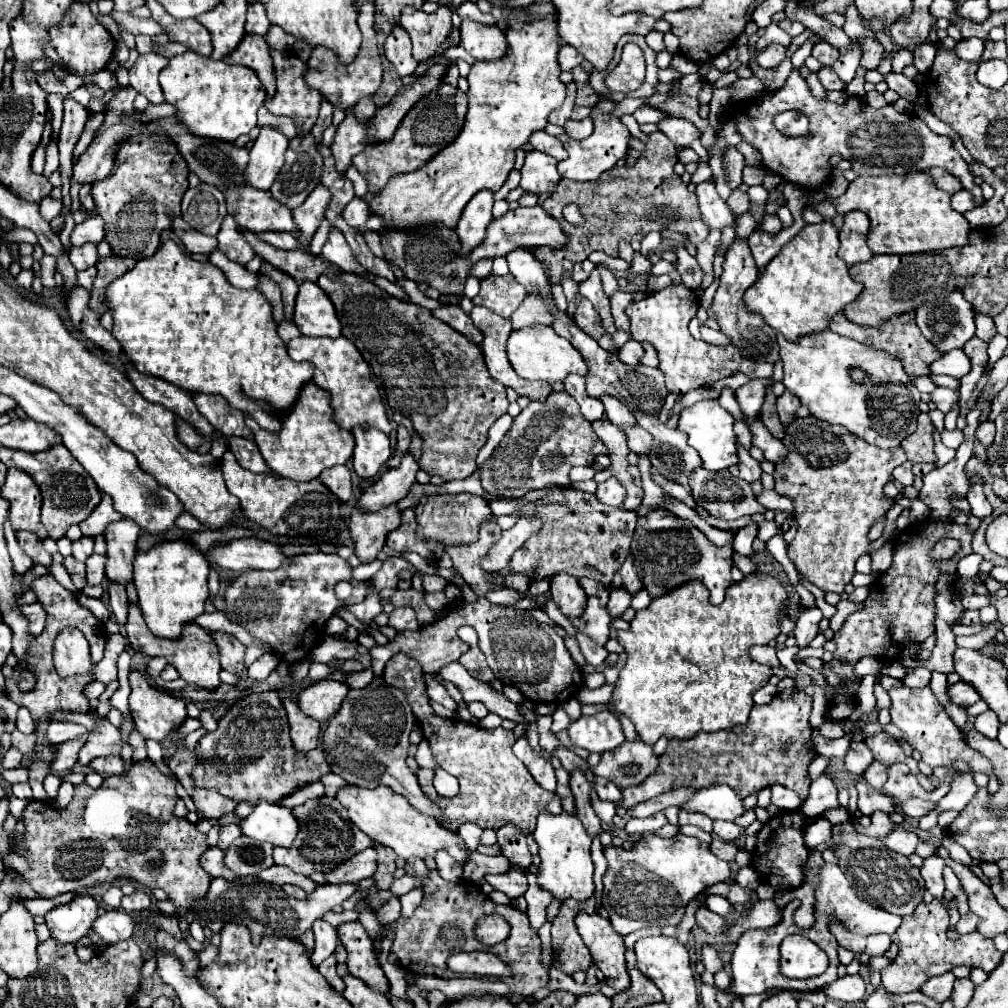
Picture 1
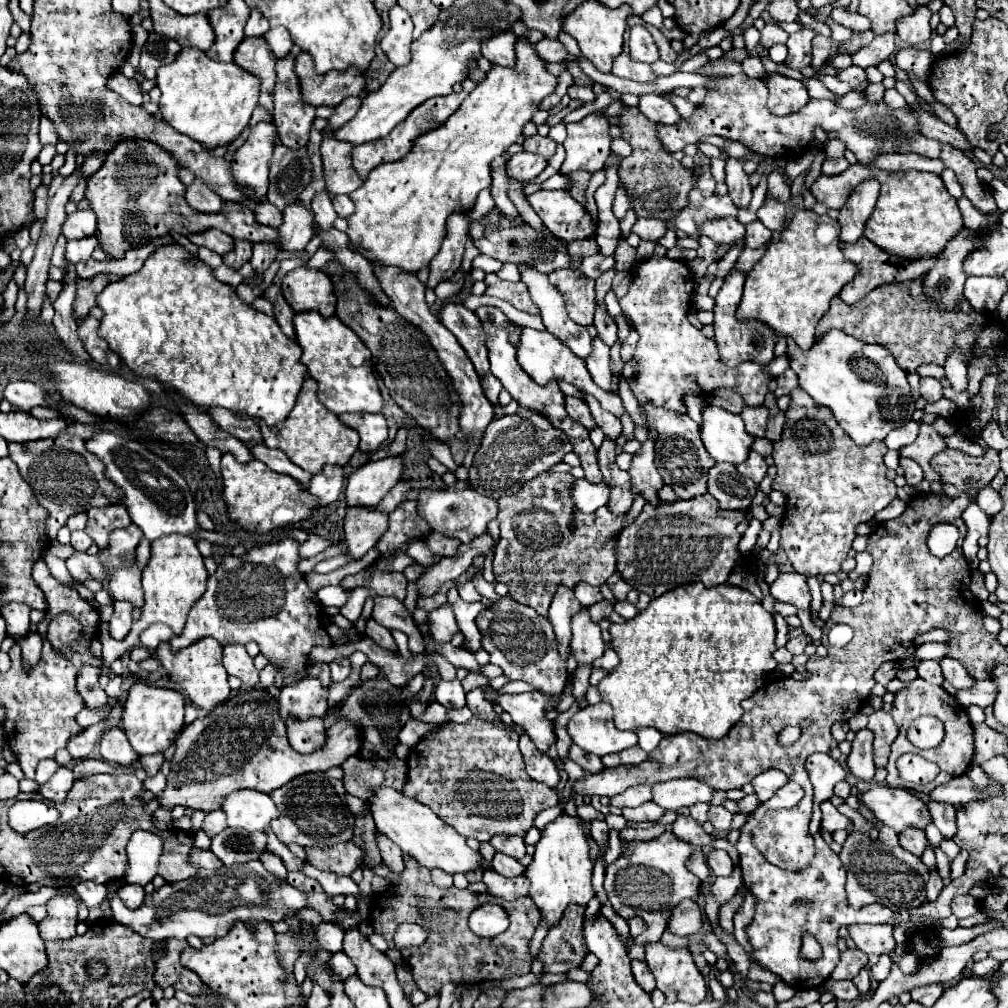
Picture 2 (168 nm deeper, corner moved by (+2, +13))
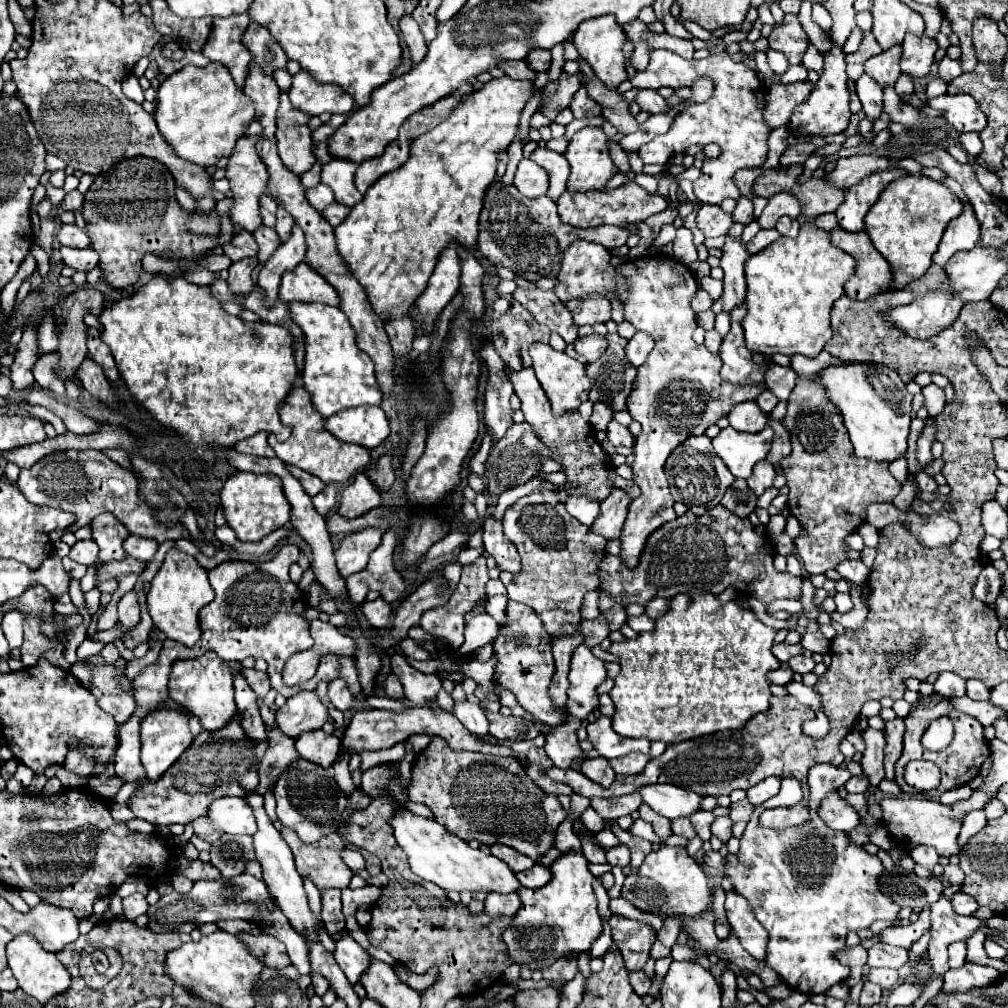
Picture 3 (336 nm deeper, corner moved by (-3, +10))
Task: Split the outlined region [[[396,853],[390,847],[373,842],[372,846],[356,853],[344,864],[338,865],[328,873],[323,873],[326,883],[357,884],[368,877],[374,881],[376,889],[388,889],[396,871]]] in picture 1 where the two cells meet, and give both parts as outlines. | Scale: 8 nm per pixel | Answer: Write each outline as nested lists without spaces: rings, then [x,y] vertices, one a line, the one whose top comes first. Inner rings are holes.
[[[373,842],[372,847],[377,853],[377,868],[376,873],[372,879],[376,889],[388,889],[394,880],[394,871],[396,871],[395,859],[396,853],[390,847],[382,845],[378,842]]]
[[[369,846],[346,860],[344,864],[338,865],[336,869],[323,874],[327,884],[357,884],[368,877],[372,878],[376,873],[376,868],[377,853],[372,846]]]

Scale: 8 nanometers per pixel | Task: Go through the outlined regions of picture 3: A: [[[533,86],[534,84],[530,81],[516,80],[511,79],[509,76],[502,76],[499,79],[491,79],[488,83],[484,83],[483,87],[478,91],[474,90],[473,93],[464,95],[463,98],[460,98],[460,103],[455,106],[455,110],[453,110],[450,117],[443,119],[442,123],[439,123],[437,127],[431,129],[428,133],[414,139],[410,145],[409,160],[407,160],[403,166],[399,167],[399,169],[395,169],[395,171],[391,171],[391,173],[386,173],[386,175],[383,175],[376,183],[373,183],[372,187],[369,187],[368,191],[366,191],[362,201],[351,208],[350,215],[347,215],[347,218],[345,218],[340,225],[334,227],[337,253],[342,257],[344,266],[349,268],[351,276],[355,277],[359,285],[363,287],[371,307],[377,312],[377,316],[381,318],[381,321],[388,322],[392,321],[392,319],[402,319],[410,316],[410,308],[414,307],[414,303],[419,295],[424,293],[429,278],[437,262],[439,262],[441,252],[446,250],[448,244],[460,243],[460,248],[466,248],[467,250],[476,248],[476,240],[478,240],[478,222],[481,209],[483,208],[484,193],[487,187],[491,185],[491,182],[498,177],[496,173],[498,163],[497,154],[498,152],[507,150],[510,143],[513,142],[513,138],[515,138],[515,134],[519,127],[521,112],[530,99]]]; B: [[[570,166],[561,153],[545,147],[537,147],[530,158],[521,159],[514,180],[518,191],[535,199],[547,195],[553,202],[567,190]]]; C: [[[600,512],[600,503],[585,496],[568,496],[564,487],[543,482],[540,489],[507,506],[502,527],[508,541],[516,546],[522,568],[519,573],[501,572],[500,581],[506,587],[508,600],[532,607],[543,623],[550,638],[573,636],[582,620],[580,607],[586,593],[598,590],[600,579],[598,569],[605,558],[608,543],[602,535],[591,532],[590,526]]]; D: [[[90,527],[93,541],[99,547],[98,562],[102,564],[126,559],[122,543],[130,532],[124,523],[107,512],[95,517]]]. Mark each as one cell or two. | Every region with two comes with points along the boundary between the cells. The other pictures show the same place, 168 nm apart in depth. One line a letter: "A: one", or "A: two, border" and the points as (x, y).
A: one
B: two, border (529, 158), (547, 175), (546, 193)
C: two, border (568, 496), (564, 503), (565, 509), (581, 523), (589, 526)
D: one

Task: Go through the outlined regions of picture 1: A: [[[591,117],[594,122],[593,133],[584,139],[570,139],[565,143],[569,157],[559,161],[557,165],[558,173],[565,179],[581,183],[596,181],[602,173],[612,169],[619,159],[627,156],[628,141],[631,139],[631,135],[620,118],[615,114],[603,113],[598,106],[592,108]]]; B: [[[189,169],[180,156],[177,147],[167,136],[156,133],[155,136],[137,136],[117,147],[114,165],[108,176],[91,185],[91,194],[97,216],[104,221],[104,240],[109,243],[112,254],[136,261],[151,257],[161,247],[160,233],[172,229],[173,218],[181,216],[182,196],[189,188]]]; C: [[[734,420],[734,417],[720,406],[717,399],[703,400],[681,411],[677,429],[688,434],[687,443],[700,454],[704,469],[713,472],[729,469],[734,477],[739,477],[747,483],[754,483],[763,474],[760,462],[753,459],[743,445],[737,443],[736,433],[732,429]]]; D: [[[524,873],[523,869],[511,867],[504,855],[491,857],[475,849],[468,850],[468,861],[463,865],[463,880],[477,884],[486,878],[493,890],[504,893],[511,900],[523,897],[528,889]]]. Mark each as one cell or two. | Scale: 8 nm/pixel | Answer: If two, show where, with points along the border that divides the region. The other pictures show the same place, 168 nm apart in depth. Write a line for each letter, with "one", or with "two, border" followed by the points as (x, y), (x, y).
A: one
B: one
C: two, border (737, 443), (738, 463), (728, 468)
D: two, border (511, 867), (506, 872), (489, 873), (484, 877)

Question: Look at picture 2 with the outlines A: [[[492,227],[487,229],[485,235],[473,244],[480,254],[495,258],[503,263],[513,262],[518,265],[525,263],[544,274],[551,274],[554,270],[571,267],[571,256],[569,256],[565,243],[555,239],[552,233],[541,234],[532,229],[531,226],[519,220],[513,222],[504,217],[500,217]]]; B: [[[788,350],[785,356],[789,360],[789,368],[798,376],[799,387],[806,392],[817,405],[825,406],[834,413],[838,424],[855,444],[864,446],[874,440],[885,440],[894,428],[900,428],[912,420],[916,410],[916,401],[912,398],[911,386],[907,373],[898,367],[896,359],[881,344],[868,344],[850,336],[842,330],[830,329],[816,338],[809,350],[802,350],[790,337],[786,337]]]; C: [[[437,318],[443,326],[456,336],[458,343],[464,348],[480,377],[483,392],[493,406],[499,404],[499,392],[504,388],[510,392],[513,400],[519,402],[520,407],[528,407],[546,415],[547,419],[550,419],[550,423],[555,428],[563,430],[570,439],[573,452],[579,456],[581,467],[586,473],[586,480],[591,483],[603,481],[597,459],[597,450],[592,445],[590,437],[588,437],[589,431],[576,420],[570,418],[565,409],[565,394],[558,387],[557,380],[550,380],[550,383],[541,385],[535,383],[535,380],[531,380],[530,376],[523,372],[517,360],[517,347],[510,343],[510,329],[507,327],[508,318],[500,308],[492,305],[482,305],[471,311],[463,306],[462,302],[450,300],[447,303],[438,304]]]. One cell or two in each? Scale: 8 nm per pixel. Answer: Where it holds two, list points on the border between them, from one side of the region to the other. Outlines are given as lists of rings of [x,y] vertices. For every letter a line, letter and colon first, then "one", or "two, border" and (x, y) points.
A: one
B: one
C: two, border (473, 311), (485, 333), (489, 369), (499, 379), (503, 387)

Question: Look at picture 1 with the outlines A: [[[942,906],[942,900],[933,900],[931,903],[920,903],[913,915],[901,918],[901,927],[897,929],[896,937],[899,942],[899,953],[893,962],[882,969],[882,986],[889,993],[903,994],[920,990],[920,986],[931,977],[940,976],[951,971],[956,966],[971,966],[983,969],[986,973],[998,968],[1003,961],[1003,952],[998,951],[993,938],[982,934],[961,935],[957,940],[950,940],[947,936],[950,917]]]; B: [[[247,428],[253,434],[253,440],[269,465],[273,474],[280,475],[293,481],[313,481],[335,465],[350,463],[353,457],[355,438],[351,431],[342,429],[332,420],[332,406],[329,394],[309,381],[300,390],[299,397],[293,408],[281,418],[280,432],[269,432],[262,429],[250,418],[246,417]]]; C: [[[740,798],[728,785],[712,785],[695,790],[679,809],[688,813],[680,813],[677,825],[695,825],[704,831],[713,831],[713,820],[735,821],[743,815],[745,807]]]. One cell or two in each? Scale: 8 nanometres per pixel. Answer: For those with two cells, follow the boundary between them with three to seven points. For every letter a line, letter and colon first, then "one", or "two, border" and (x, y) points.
A: one
B: one
C: two, border (688, 812), (701, 812), (713, 819)

